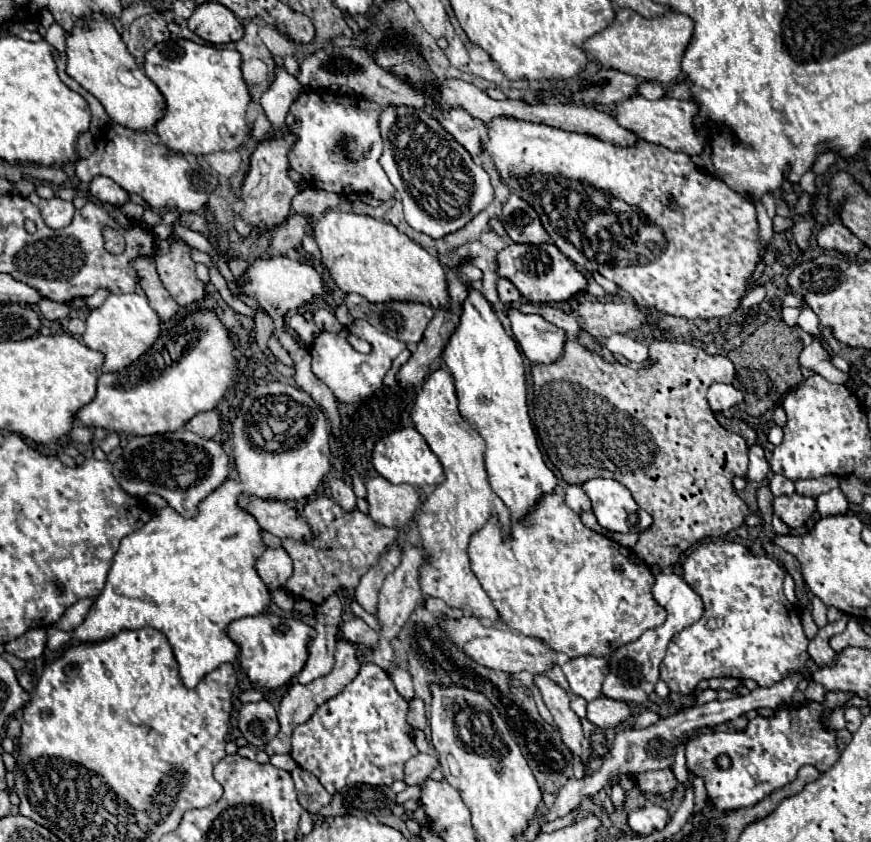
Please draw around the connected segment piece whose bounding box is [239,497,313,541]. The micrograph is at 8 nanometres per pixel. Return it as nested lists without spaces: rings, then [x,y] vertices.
[[[239,499],[241,507],[245,507],[259,525],[277,535],[281,539],[297,539],[297,541],[313,541],[313,531],[309,531],[309,523],[301,519],[299,511],[283,501],[263,501],[263,499]]]

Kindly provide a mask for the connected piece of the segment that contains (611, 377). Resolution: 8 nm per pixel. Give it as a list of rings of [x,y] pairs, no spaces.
[[[519,303],[517,309],[521,313],[527,313],[527,315],[537,313],[545,321],[555,323],[559,329],[565,331],[565,349],[567,349],[567,353],[561,357],[561,361],[557,361],[553,365],[535,365],[533,371],[531,371],[533,373],[533,417],[535,417],[535,427],[537,427],[541,445],[543,445],[545,453],[549,455],[549,459],[555,463],[555,467],[563,473],[563,477],[569,485],[583,485],[587,479],[593,479],[593,477],[609,477],[609,479],[621,481],[633,493],[637,505],[653,517],[653,525],[645,533],[641,533],[637,545],[633,547],[633,551],[639,559],[643,559],[647,565],[661,565],[665,569],[665,567],[671,567],[673,563],[677,563],[681,553],[687,551],[689,547],[695,547],[695,545],[699,545],[701,541],[707,541],[707,539],[723,537],[731,529],[737,529],[739,525],[743,525],[745,517],[749,515],[749,507],[747,507],[745,499],[741,499],[737,495],[737,491],[733,487],[733,477],[745,477],[747,475],[747,443],[737,433],[731,433],[731,431],[727,431],[719,425],[719,421],[715,419],[715,415],[713,415],[713,411],[707,403],[707,397],[705,397],[711,383],[731,383],[733,381],[735,367],[727,357],[711,357],[701,347],[695,347],[695,345],[689,345],[689,343],[677,343],[677,341],[669,343],[667,341],[667,343],[649,345],[649,359],[651,359],[649,367],[633,369],[629,365],[617,363],[617,361],[607,361],[603,355],[597,355],[597,353],[585,349],[577,341],[577,335],[579,335],[581,329],[579,329],[579,321],[577,321],[575,315],[567,315],[565,311],[561,311],[557,307],[551,307],[551,305],[545,305],[545,303]]]

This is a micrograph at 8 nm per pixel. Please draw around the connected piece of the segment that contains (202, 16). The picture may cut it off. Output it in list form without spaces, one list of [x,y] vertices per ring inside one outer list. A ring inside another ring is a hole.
[[[221,3],[197,5],[197,9],[189,17],[189,29],[213,45],[239,41],[243,35],[241,21]]]

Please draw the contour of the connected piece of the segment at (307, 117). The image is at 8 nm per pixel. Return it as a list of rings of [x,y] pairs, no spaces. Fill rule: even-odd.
[[[303,91],[287,111],[287,127],[297,137],[289,163],[313,189],[339,195],[369,193],[379,201],[393,199],[395,191],[379,165],[383,141],[379,135],[381,105],[367,99],[343,97],[339,93]]]

